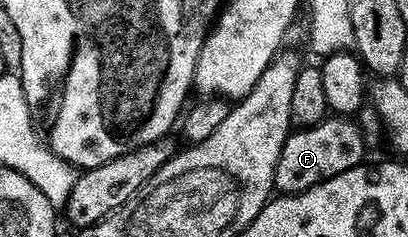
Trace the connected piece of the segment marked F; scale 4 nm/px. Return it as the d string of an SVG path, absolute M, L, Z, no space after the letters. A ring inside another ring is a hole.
M338 114L328 115L312 128L300 128L287 137L281 146L281 158L277 158L274 191L284 196L295 196L309 190L345 170L364 163L363 151L369 145L363 140L363 132L354 119Z

